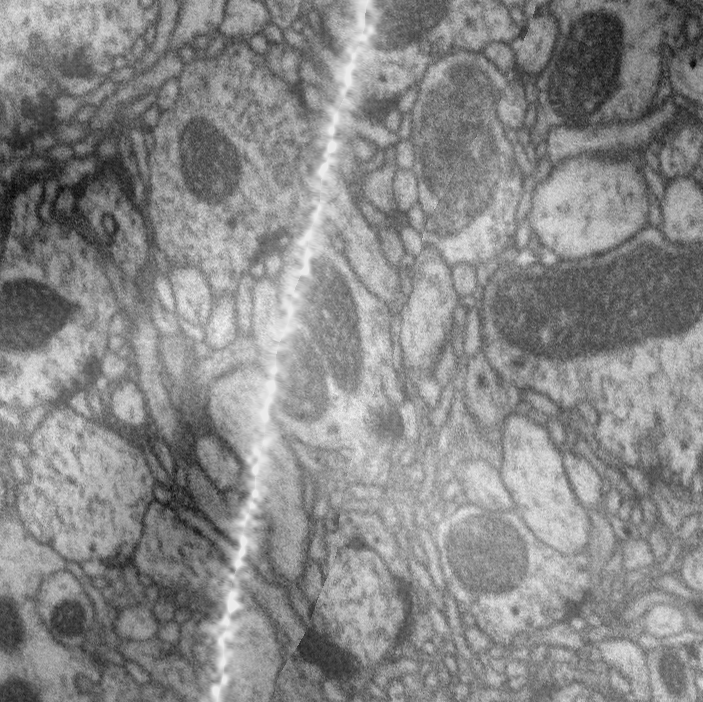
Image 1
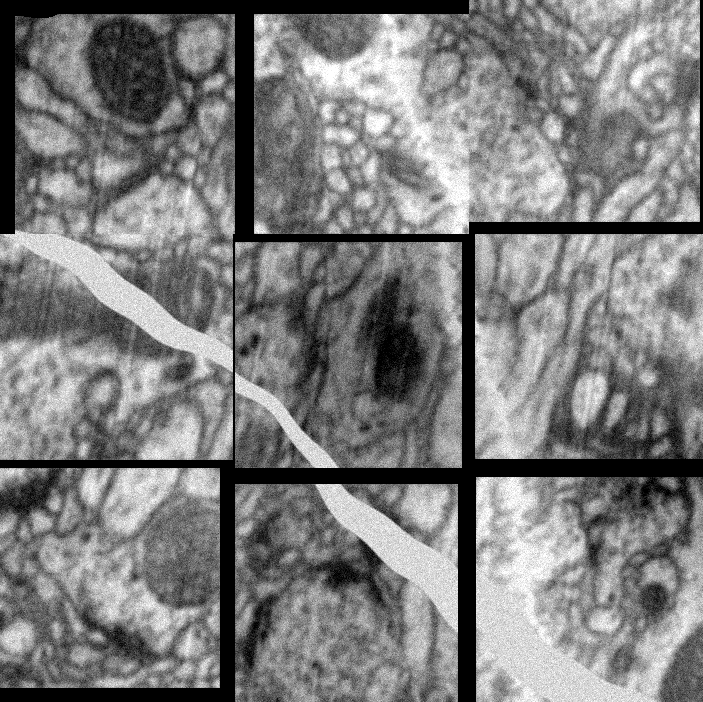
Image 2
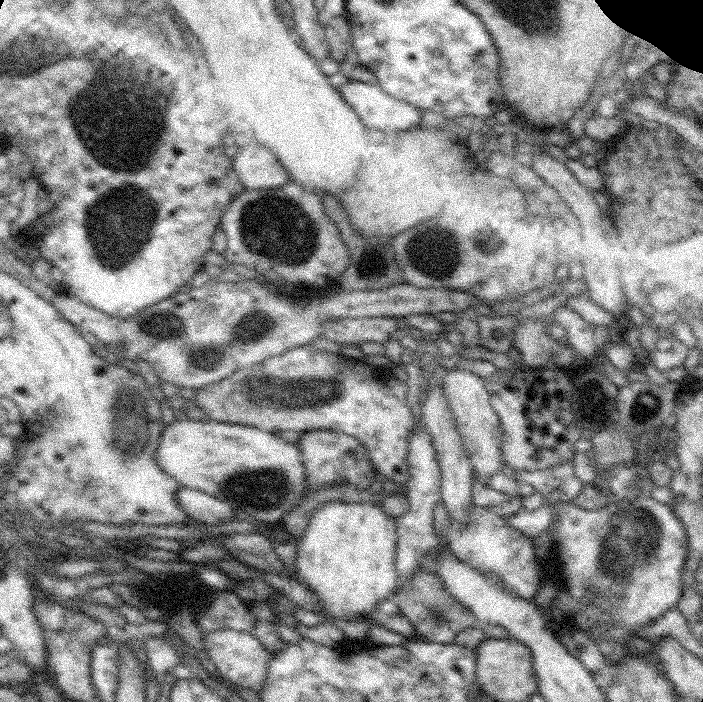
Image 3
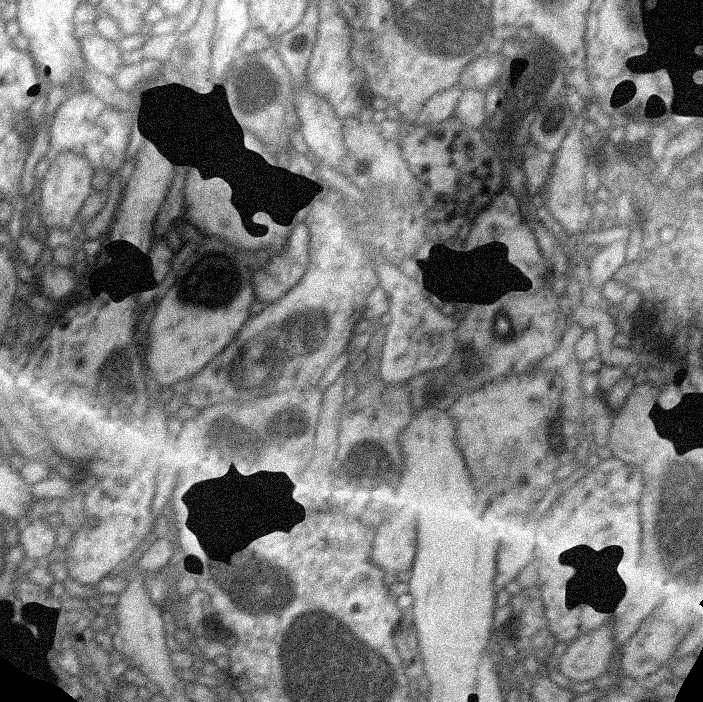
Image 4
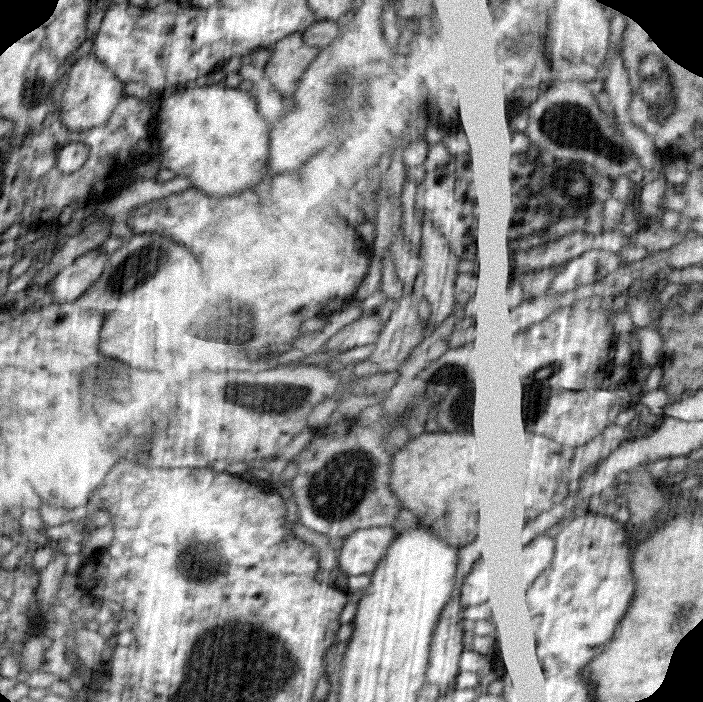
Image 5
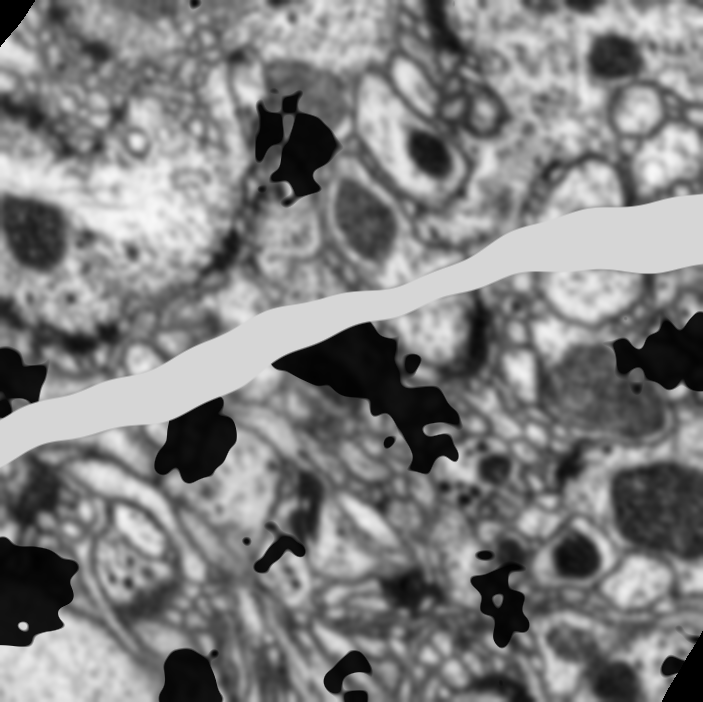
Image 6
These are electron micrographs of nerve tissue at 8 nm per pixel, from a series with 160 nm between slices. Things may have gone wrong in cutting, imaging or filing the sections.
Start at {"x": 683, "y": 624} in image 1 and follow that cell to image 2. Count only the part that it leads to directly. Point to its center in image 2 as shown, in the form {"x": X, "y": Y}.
{"x": 20, "y": 637}

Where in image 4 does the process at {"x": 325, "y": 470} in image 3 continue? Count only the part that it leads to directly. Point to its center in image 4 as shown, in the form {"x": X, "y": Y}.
{"x": 283, "y": 273}

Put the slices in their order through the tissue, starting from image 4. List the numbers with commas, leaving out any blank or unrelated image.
4, 3, 5, 6, 2, 1

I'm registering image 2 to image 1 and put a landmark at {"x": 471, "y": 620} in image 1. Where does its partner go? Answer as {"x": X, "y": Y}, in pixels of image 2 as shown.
{"x": 201, "y": 628}

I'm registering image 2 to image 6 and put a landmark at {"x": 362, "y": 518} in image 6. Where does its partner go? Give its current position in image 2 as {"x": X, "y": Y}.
{"x": 475, "y": 198}

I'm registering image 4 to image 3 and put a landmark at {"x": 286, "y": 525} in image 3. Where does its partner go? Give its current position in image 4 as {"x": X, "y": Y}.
{"x": 191, "y": 241}

